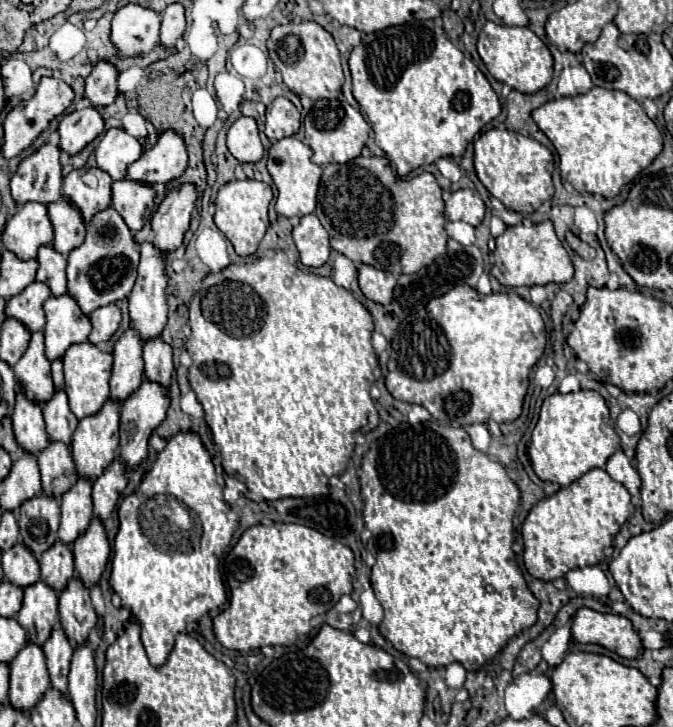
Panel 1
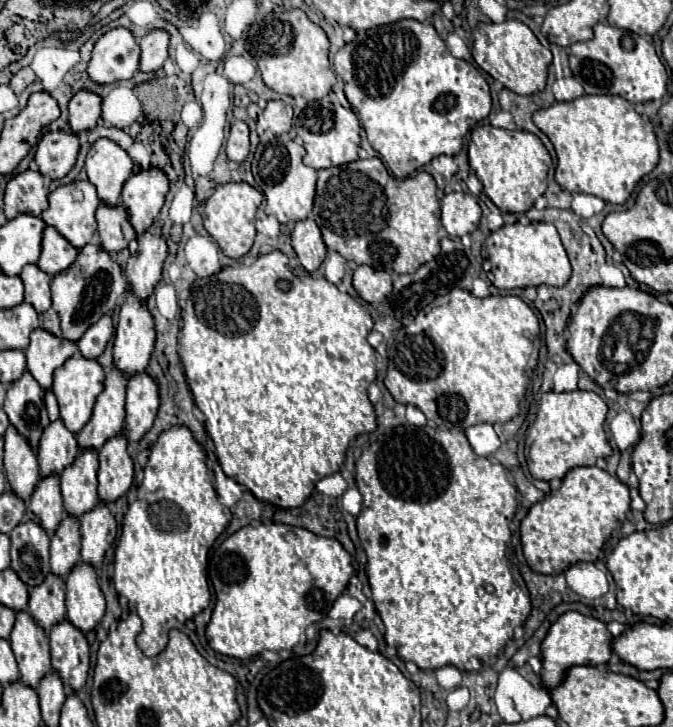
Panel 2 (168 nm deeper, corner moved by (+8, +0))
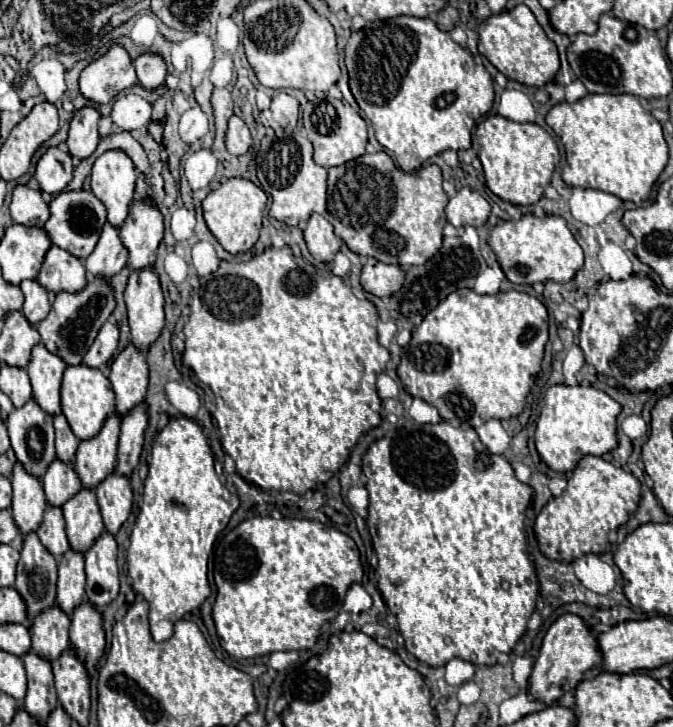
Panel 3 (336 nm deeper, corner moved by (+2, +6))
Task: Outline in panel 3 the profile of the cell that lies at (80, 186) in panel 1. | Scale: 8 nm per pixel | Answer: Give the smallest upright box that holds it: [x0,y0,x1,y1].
[44,190,106,258]

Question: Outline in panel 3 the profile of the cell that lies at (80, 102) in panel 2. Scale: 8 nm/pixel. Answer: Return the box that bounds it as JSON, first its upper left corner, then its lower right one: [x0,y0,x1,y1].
[68,106,100,158]

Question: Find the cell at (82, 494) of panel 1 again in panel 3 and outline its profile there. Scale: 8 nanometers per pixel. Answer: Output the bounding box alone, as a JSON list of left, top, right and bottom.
[56,548,86,614]

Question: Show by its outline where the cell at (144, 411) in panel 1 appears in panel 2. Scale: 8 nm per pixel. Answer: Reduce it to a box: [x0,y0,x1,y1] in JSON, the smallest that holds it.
[98,434,134,504]

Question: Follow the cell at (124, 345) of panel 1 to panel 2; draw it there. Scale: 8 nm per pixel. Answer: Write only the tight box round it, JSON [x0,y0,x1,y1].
[78,370,126,452]

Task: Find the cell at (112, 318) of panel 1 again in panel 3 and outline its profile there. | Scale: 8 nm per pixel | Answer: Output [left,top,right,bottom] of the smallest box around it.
[84,318,118,368]

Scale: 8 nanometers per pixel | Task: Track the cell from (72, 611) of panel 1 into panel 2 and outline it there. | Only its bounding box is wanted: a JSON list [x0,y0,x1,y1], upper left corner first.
[50,620,90,694]

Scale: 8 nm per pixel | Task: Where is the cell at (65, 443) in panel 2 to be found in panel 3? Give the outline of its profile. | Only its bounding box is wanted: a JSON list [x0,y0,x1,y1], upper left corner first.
[42,458,82,506]

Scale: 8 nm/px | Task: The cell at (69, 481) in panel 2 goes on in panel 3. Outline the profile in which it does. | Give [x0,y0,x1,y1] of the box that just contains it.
[62,488,104,552]

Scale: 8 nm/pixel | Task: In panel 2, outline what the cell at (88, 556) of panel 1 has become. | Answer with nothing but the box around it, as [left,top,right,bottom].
[66,562,106,634]

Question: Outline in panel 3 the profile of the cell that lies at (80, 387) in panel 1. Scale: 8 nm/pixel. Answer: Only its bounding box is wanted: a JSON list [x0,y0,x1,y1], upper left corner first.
[62,364,114,440]

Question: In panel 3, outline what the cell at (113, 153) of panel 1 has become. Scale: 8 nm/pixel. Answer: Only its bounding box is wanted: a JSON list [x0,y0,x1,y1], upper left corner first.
[92,150,136,226]

